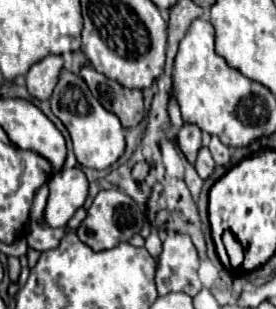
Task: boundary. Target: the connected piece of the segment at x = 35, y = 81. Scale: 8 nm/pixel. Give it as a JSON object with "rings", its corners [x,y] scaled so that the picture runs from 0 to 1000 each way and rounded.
{"rings":[[[167,181],[145,201],[130,201],[94,239],[94,278],[109,311],[123,311],[145,330],[174,324],[210,265],[225,207],[225,181]]]}

